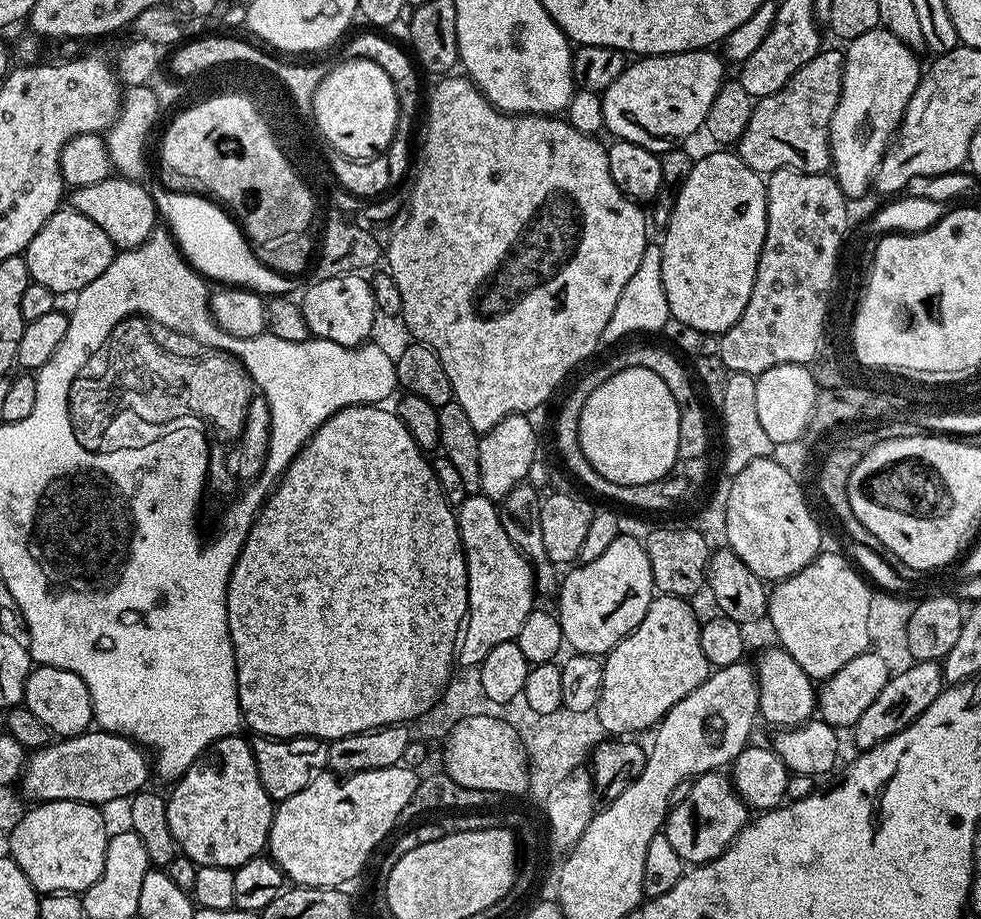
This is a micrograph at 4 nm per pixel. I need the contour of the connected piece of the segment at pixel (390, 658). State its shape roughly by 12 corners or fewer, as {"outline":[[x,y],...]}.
{"outline":[[395,411],[335,412],[228,579],[277,740],[415,721],[468,614]]}

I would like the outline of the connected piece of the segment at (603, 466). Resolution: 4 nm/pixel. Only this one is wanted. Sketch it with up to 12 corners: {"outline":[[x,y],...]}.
{"outline":[[654,370],[586,398],[582,453],[626,486],[667,476],[680,404]]}

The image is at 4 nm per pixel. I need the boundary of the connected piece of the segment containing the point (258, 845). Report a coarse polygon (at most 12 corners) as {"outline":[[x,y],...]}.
{"outline":[[223,736],[217,776],[175,781],[166,819],[197,866],[267,849],[274,801],[251,743]]}

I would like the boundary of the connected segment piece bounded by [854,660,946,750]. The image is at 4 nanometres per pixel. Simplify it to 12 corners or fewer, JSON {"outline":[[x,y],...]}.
{"outline":[[944,669],[889,675],[854,726],[857,749],[910,727],[940,697]]}

